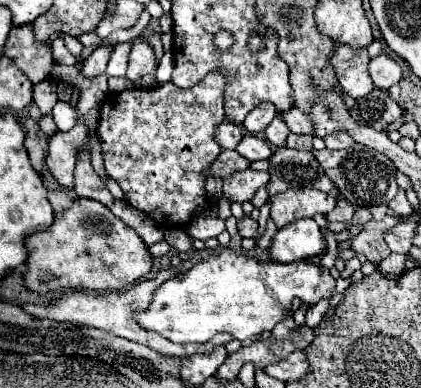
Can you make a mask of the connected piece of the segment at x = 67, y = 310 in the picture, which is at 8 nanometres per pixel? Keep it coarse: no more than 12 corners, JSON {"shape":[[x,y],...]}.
{"shape":[[170,270],[122,292],[62,292],[54,302],[24,304],[28,314],[110,332],[164,356],[210,352],[208,344],[174,344],[140,328]]}

